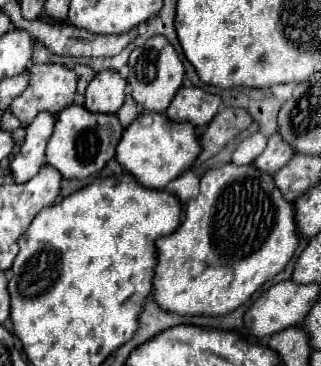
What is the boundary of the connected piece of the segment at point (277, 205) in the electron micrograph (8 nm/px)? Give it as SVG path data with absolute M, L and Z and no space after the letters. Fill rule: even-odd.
M227 163L221 167L209 169L201 177L199 195L187 203L185 219L183 219L181 227L173 235L157 239L157 267L155 267L155 279L153 279L153 299L165 311L179 313L179 315L225 315L225 313L237 309L239 305L243 305L259 287L263 287L269 279L273 279L289 263L297 245L299 245L299 229L295 227L295 205L287 203L287 199L283 199L283 195L279 195L279 187L275 187L273 175L259 171L253 163L251 165Z

